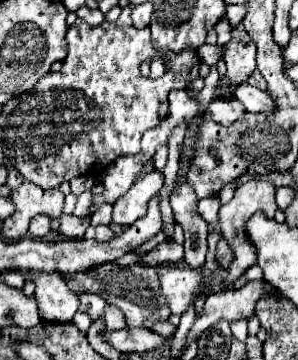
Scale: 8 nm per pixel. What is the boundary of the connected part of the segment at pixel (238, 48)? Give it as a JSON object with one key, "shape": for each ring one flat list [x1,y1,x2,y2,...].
{"shape":[[246,36,242,42,230,42,230,44,224,45,224,56,223,59,227,66,228,74,228,86,222,88,220,84,214,88,214,98,228,98,232,100,234,98,234,92,240,84,246,84,250,74,256,70,256,46,254,42]]}

